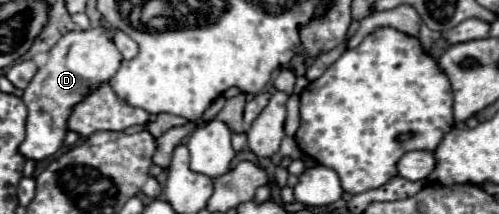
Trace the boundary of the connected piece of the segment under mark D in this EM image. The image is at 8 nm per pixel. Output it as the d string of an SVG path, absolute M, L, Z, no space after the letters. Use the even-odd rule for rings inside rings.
M88 28L76 30L62 36L56 46L50 50L50 58L46 66L42 66L28 88L24 90L24 104L28 108L26 120L26 140L20 144L20 154L28 160L44 160L52 156L64 142L66 136L66 120L74 104L78 104L86 92L94 90L102 82L108 82L122 62L122 54L114 46L108 30Z

